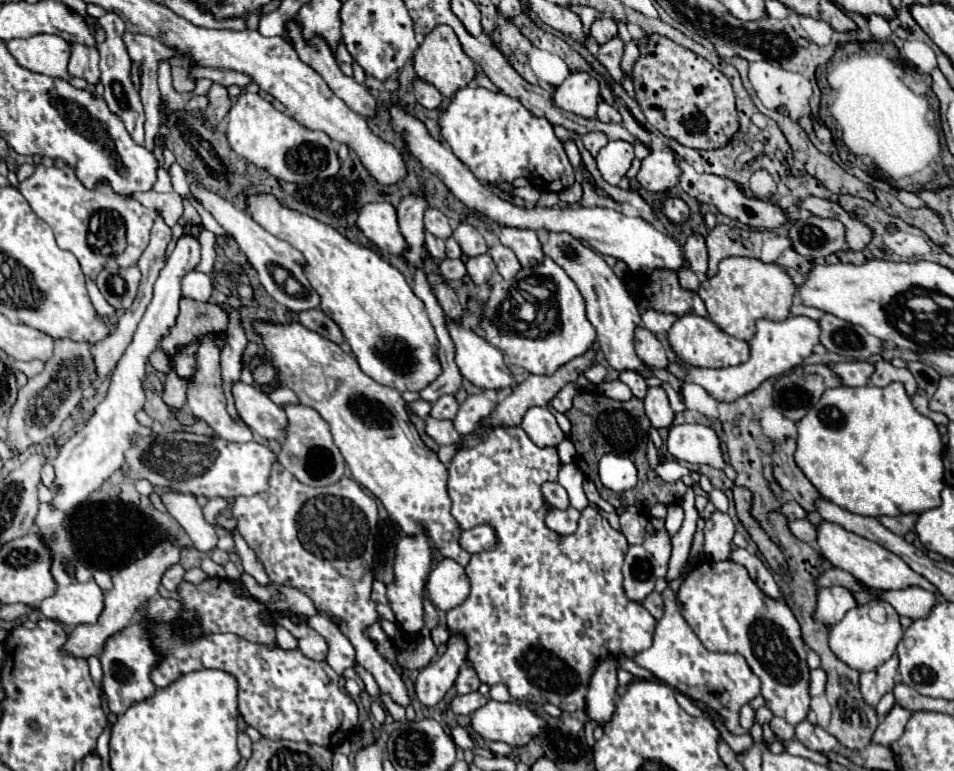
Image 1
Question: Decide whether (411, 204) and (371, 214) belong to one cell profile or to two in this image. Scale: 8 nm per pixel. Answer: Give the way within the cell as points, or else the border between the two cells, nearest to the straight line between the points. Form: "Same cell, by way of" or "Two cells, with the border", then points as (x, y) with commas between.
Two cells, with the border (396, 203), (400, 233), (402, 233), (402, 235), (406, 238), (406, 243), (408, 243), (409, 247), (409, 251), (402, 258)

